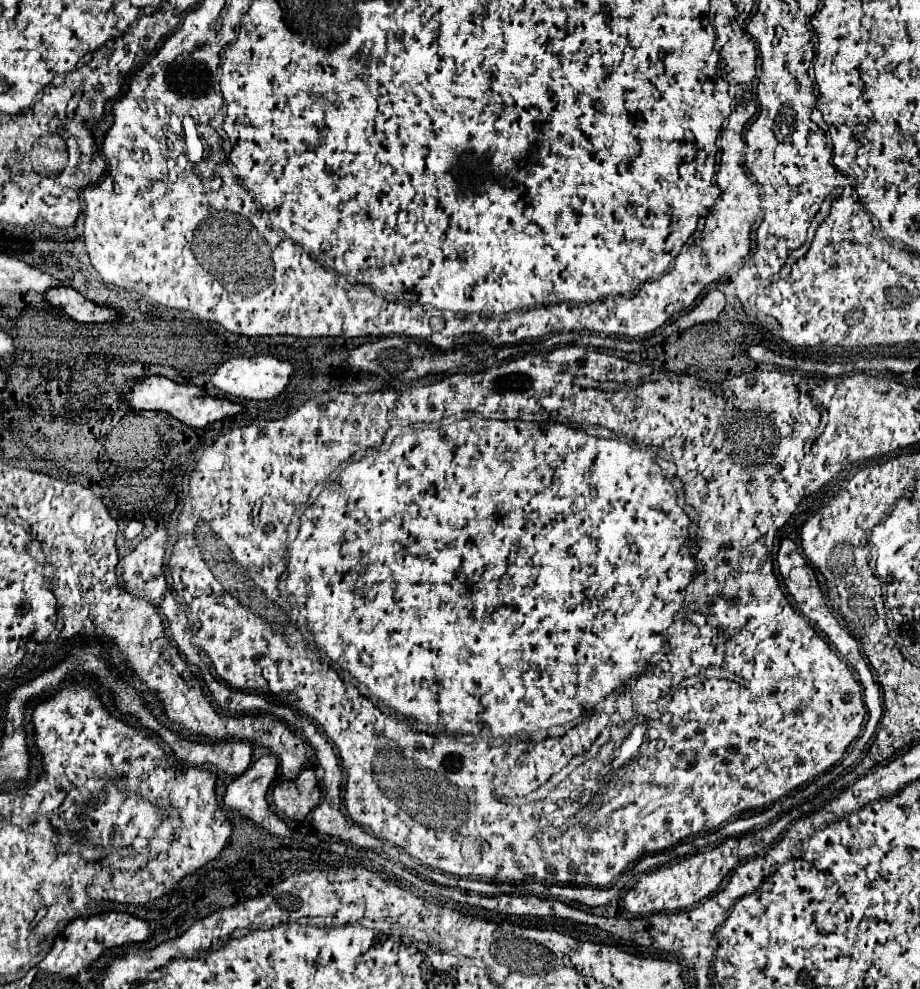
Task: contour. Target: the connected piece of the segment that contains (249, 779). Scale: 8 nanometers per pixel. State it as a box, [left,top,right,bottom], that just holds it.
[225,755,294,839]

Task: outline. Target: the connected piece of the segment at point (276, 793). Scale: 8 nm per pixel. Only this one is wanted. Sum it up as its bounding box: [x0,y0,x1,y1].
[273,769,321,821]

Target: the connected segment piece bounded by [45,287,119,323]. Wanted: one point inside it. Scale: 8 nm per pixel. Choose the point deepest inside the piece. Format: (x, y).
(74, 304)

